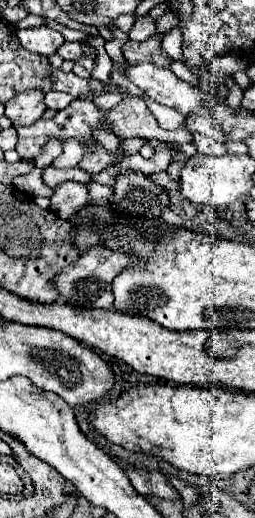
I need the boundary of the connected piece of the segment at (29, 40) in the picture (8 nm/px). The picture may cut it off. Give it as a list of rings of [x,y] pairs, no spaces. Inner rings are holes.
[[[48,26],[18,30],[18,40],[26,50],[42,56],[52,56],[64,44],[64,36]]]

